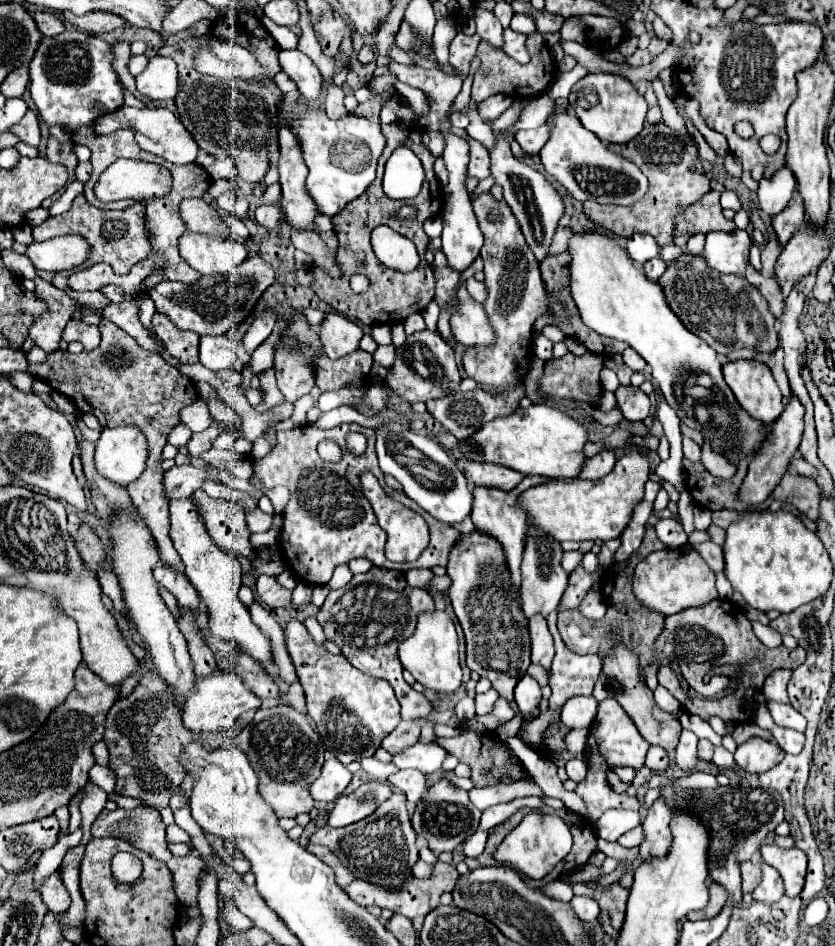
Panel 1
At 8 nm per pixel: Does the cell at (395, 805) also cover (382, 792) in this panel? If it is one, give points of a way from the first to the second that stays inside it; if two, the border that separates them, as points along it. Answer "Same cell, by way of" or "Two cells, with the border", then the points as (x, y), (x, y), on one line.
Two cells, with the border (341, 828), (355, 824), (357, 821), (370, 816), (395, 791)

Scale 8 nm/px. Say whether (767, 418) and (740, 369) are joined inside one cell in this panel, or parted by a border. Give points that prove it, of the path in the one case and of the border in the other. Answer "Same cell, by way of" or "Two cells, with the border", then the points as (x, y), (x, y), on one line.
Same cell, by way of (766, 408)

